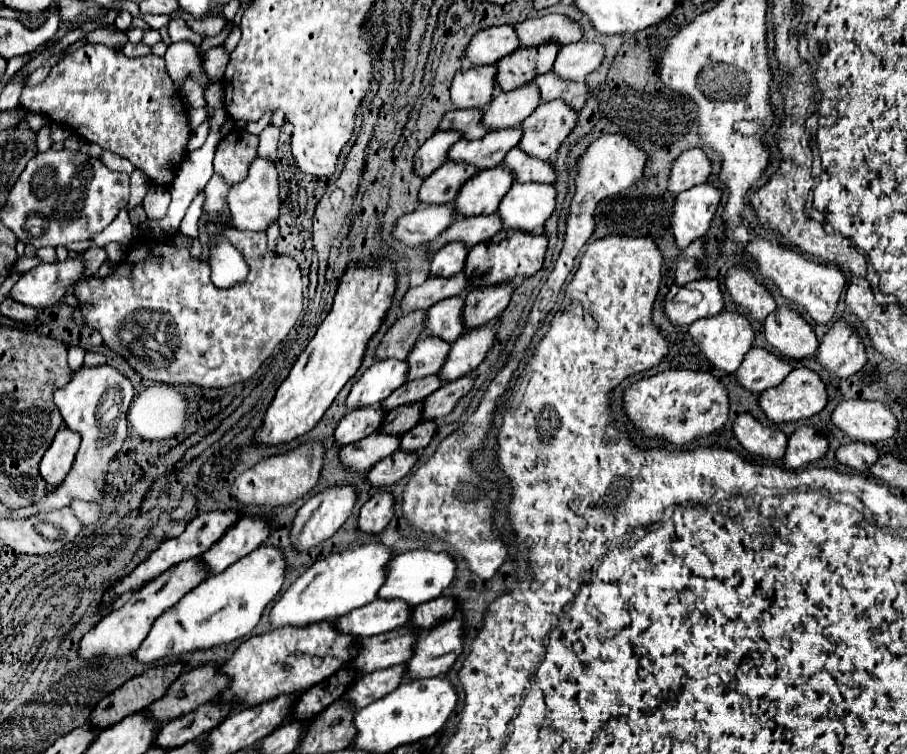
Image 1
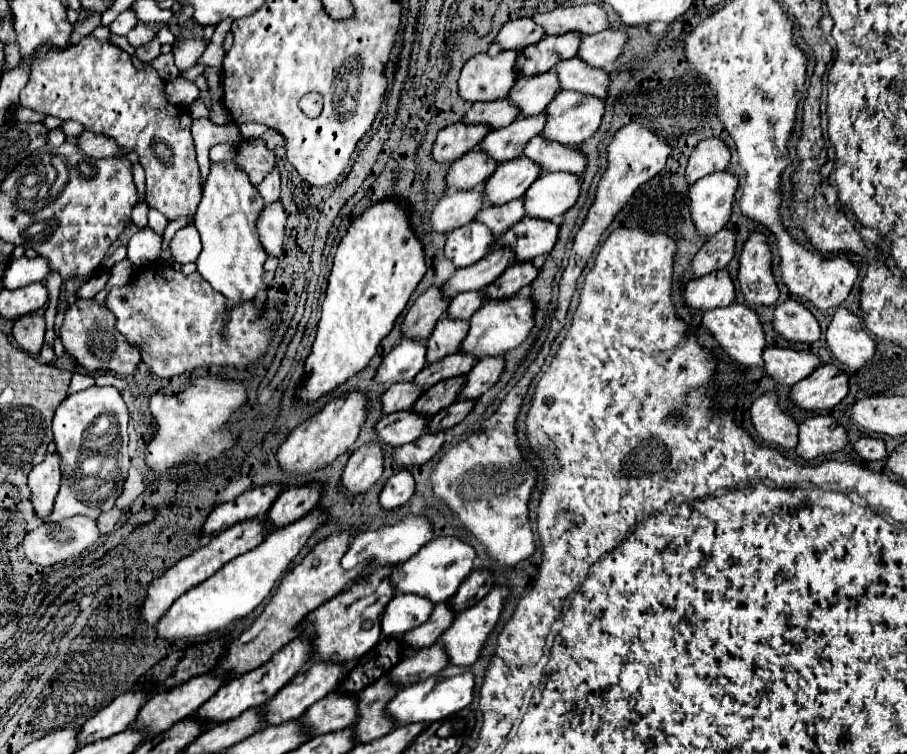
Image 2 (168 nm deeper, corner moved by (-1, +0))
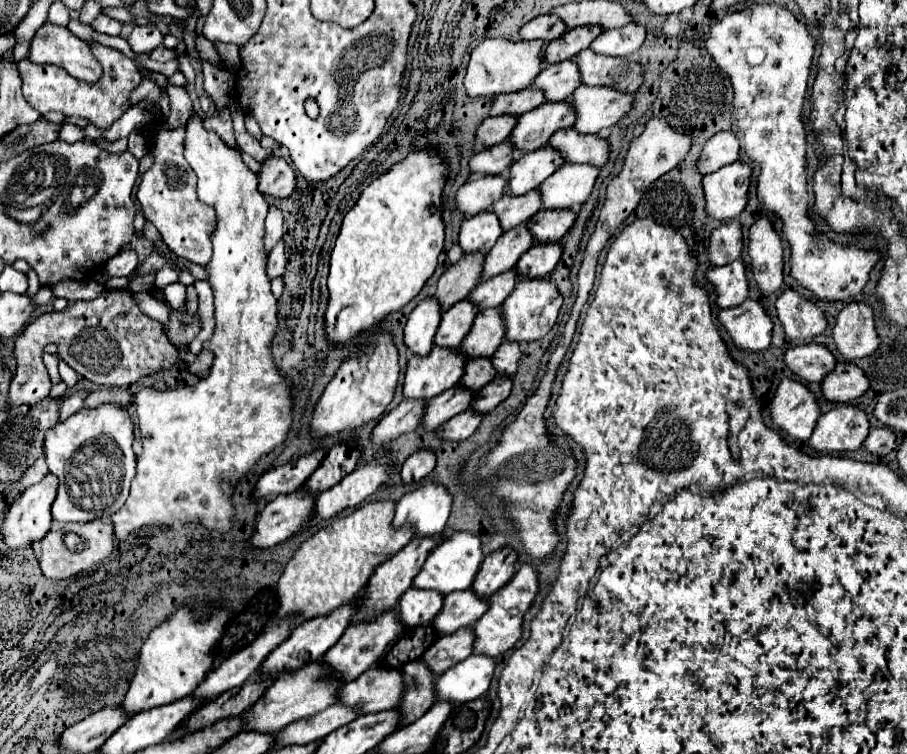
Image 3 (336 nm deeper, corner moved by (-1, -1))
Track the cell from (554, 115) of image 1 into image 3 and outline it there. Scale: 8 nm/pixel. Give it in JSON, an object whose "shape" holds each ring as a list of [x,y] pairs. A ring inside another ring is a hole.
{"shape":[[[579,86],[571,94],[569,104],[575,110],[573,128],[581,134],[595,134],[601,128],[611,128],[629,112],[633,94],[621,94],[613,88]]]}

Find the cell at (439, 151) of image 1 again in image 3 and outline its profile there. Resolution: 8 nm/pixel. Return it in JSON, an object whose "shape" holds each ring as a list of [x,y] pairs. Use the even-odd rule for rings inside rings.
{"shape":[[[495,116],[495,118],[485,118],[481,122],[481,126],[475,132],[475,142],[483,144],[485,148],[495,146],[505,142],[505,138],[509,136],[509,132],[515,126],[515,116]]]}

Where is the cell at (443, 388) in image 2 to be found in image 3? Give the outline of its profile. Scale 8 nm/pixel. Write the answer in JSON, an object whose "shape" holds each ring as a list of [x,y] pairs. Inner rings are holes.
{"shape":[[[481,358],[481,360],[471,360],[465,364],[465,374],[461,376],[459,384],[463,388],[469,388],[471,392],[479,392],[485,384],[489,384],[493,378],[497,376],[497,372],[493,372],[493,364],[489,358]]]}

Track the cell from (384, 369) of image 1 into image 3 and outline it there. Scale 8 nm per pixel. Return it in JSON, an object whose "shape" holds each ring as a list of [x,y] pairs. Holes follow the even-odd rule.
{"shape":[[[425,298],[419,306],[411,312],[407,326],[405,326],[405,346],[411,354],[429,356],[433,348],[433,336],[437,332],[441,320],[441,310],[435,298]]]}

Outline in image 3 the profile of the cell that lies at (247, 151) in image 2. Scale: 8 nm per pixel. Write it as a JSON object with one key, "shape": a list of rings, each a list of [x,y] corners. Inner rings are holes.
{"shape":[[[269,156],[261,162],[259,170],[259,192],[269,194],[275,198],[287,198],[295,190],[295,170],[283,160]]]}

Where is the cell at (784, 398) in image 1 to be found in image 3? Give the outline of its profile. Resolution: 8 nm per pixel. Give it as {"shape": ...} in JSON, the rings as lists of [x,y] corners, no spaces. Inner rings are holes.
{"shape":[[[839,362],[821,382],[821,394],[827,402],[843,404],[859,398],[869,388],[869,380],[863,370],[853,362]]]}

